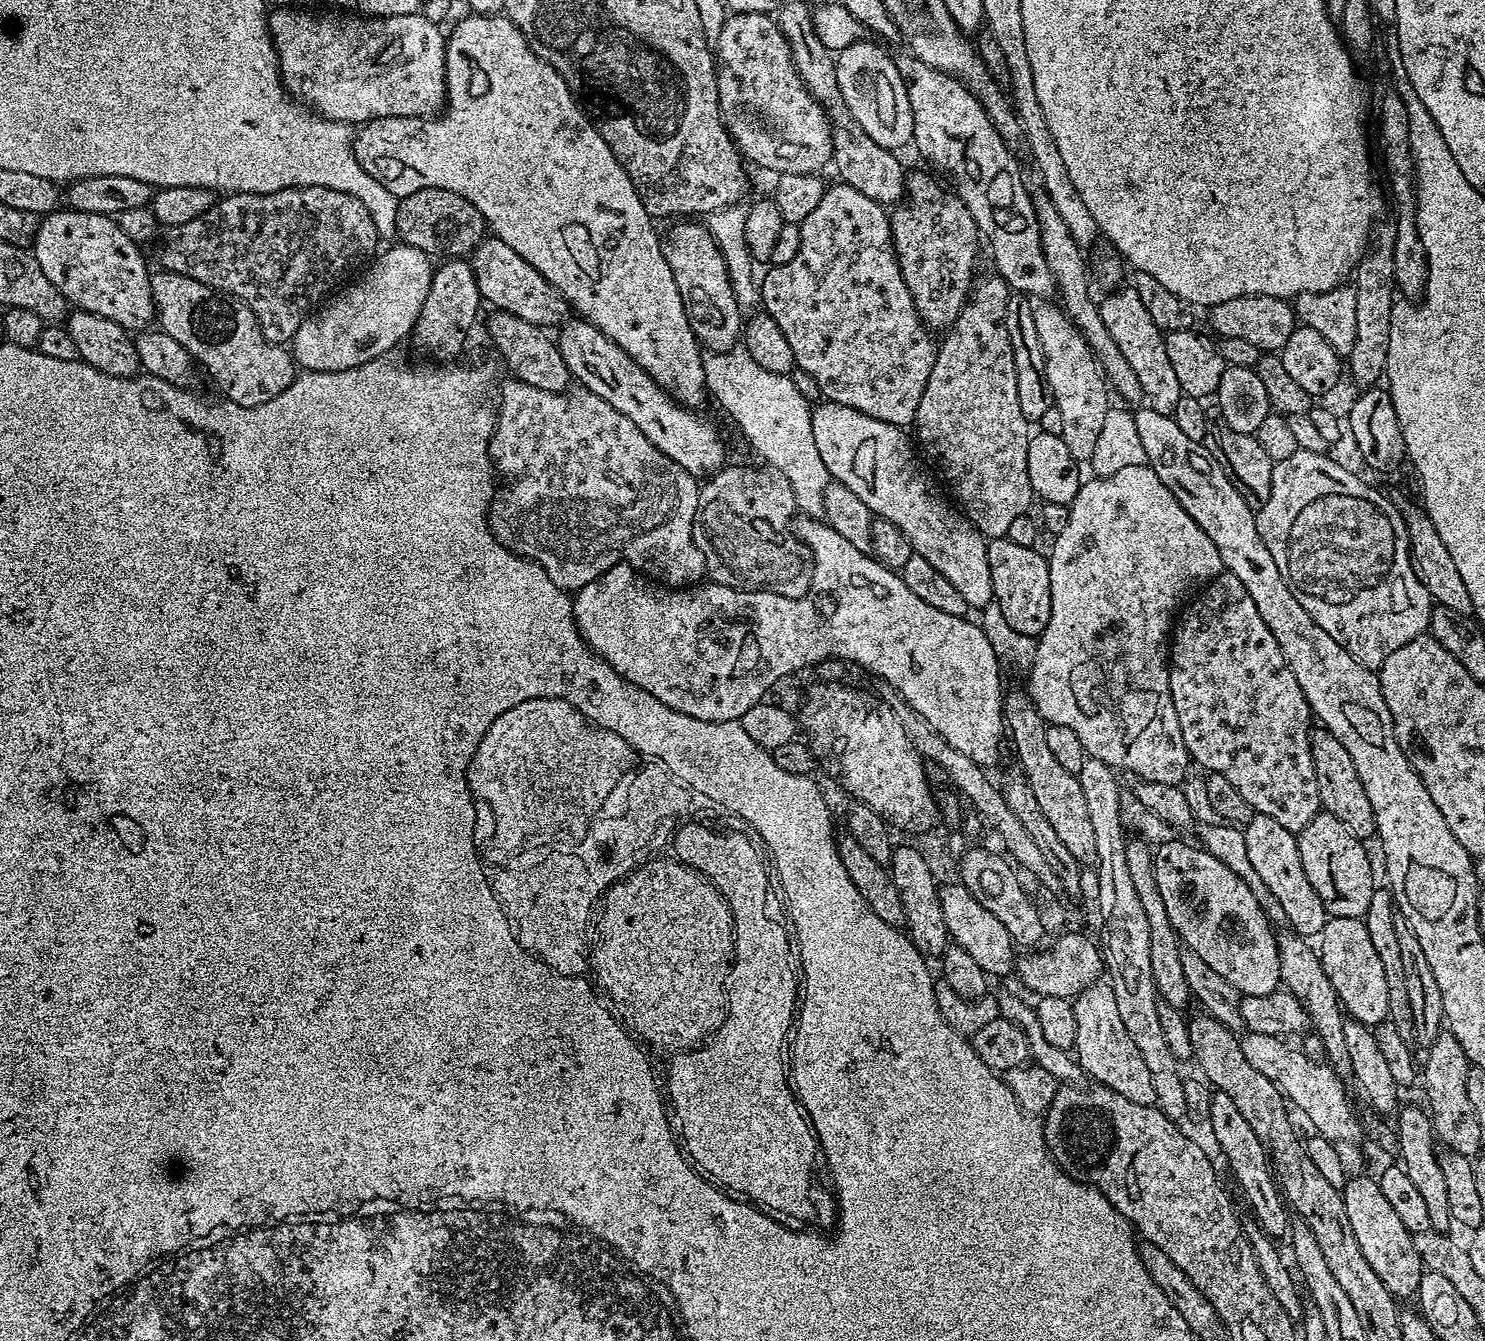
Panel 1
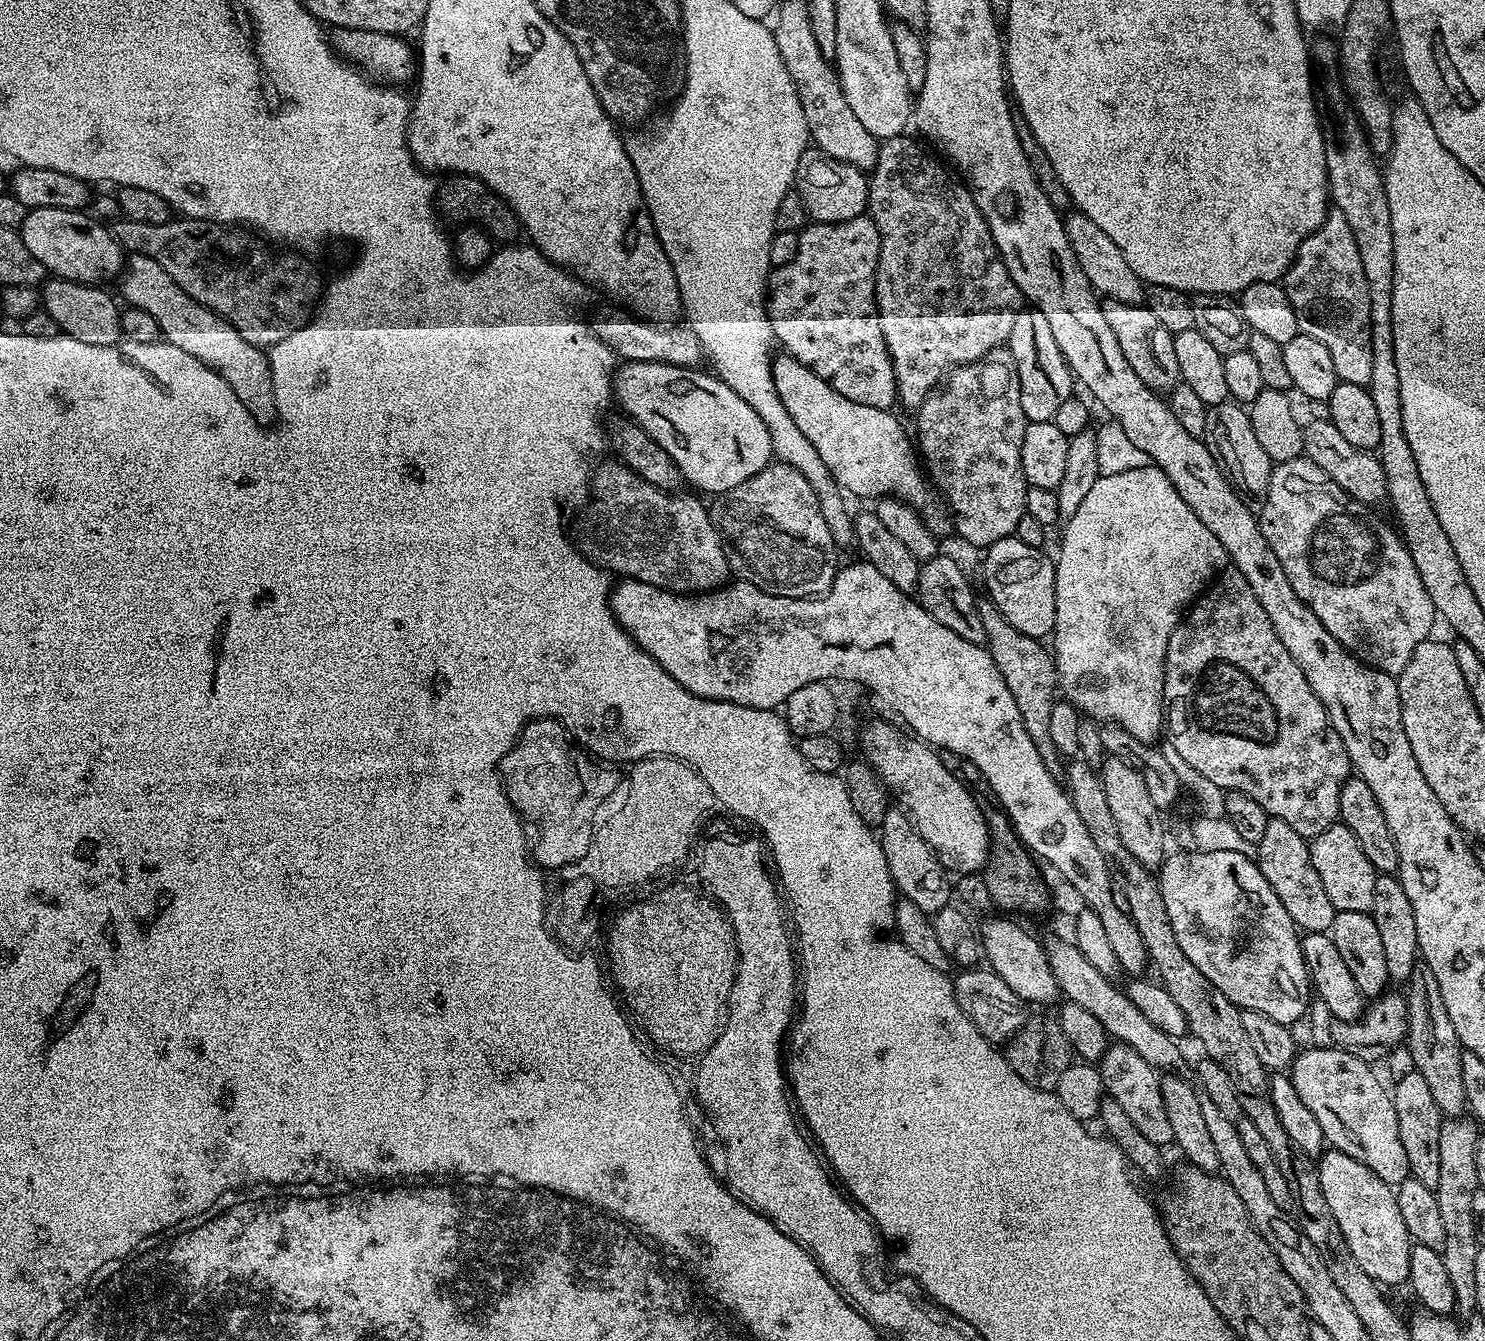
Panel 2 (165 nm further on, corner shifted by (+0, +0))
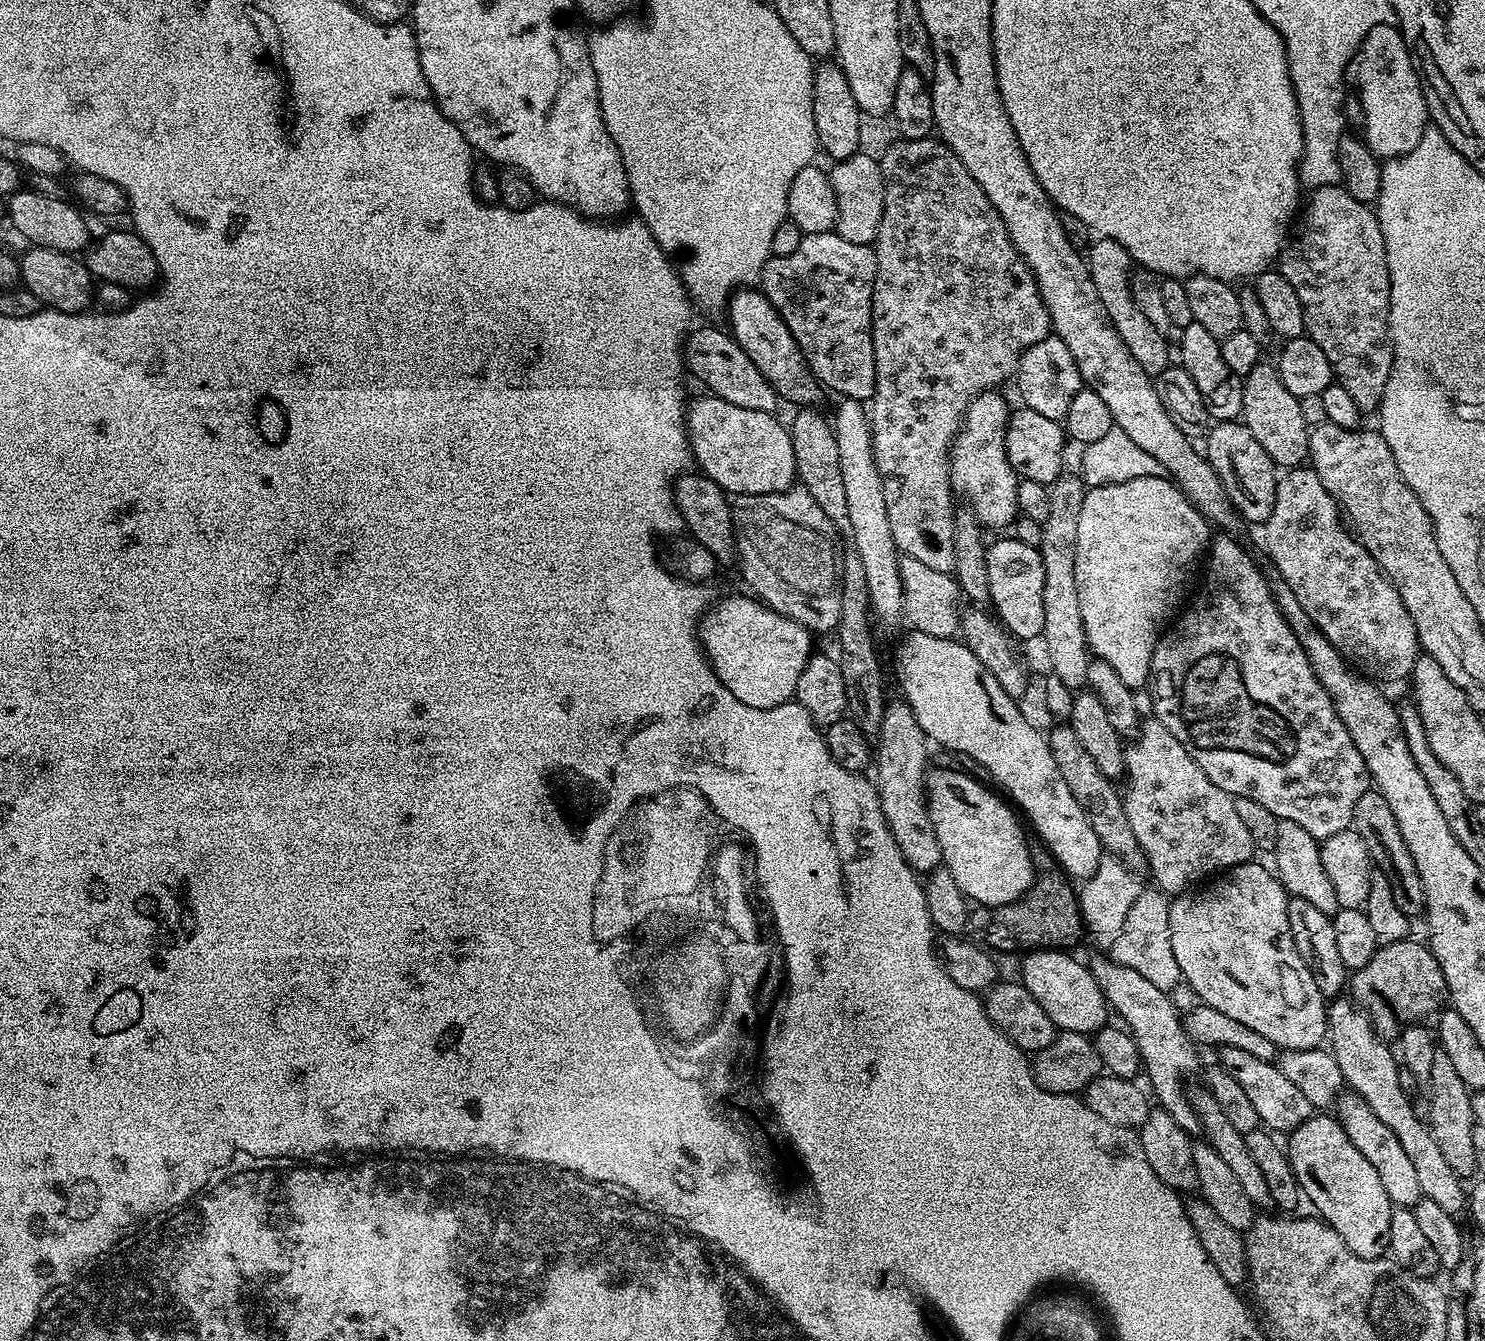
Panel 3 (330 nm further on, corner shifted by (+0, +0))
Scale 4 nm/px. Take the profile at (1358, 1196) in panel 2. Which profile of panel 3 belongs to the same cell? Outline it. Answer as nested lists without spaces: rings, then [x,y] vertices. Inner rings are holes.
[[[1314,1114],[1302,1126],[1298,1126],[1287,1137],[1286,1151],[1288,1161],[1300,1183],[1301,1193],[1317,1208],[1319,1219],[1336,1231],[1358,1254],[1358,1258],[1379,1260],[1389,1251],[1390,1218],[1392,1217],[1393,1202],[1386,1194],[1386,1186],[1382,1186],[1382,1178],[1378,1178],[1378,1170],[1366,1162],[1362,1150],[1350,1142],[1346,1130],[1340,1125],[1339,1119],[1332,1114]]]

